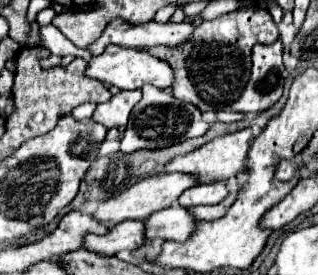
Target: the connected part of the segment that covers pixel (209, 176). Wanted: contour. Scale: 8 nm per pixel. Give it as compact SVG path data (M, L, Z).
M243 128L243 130L237 130L233 134L215 138L215 140L207 142L205 146L189 152L185 156L177 156L175 160L171 160L165 166L165 170L169 170L169 172L193 172L195 176L205 176L205 180L201 180L203 184L213 182L213 180L227 180L231 176L247 172L247 154L249 154L251 142L253 142L251 128Z

